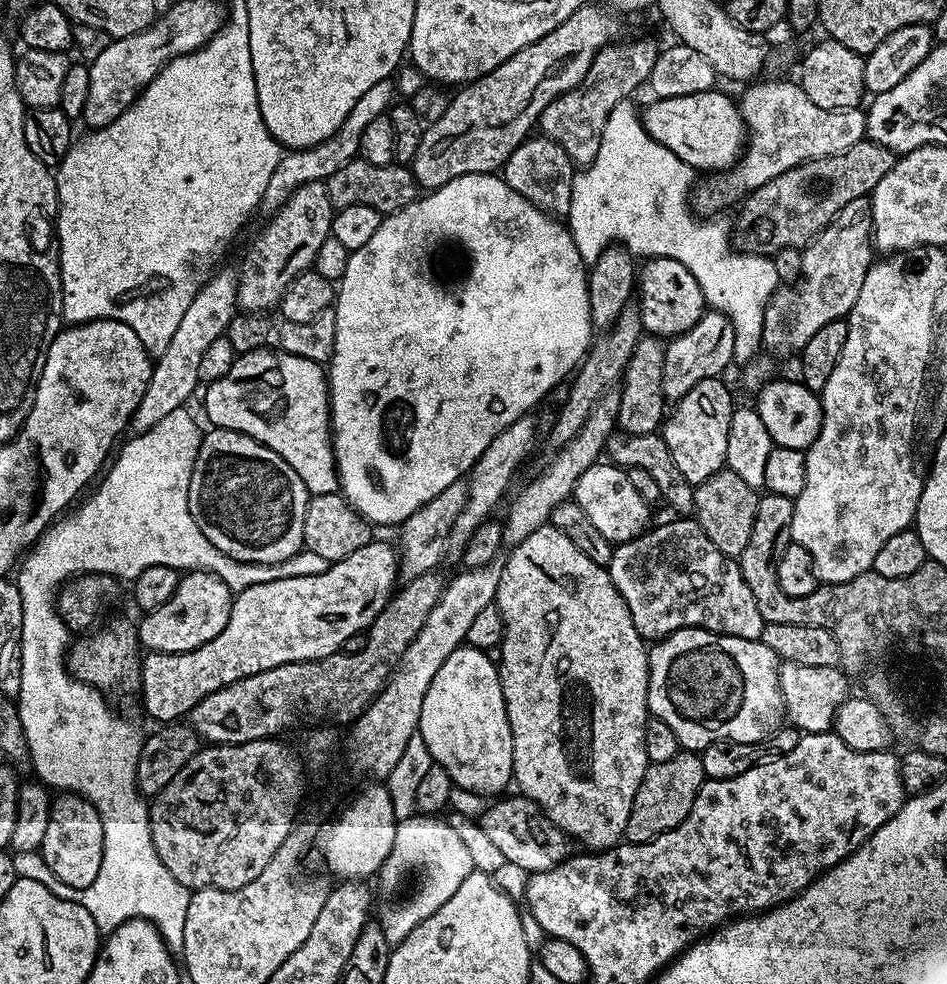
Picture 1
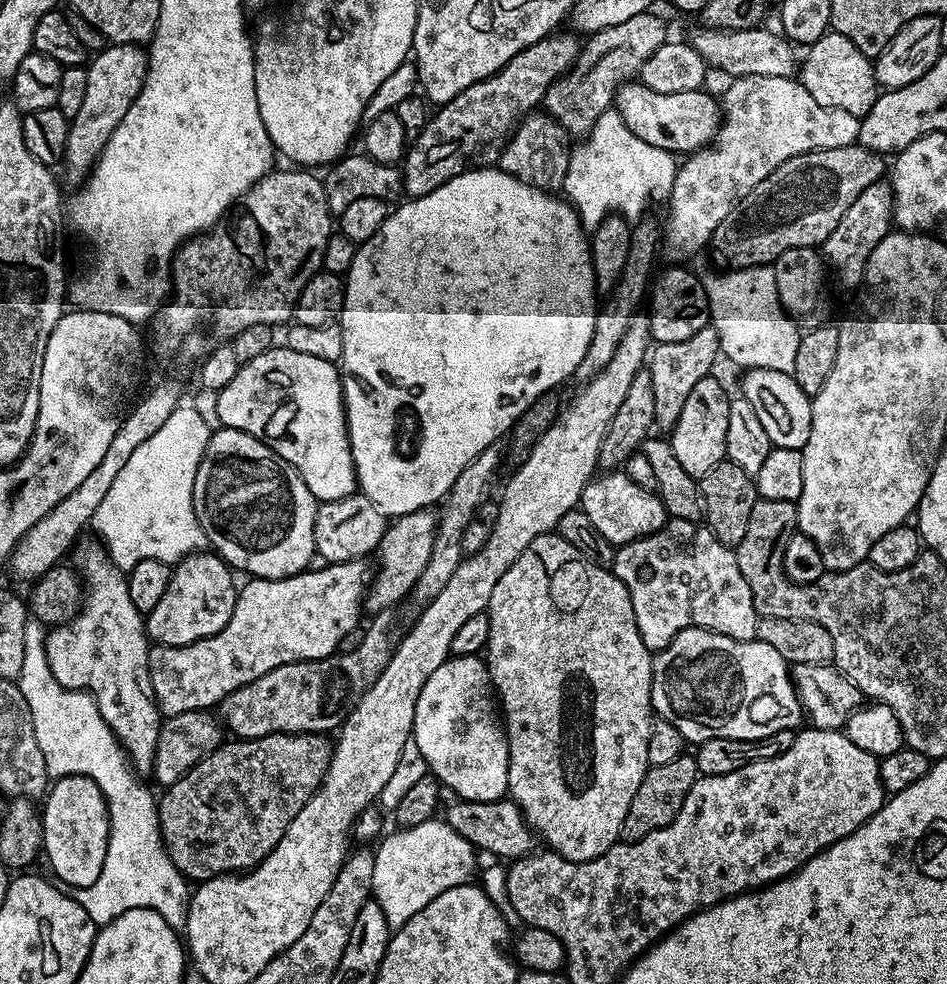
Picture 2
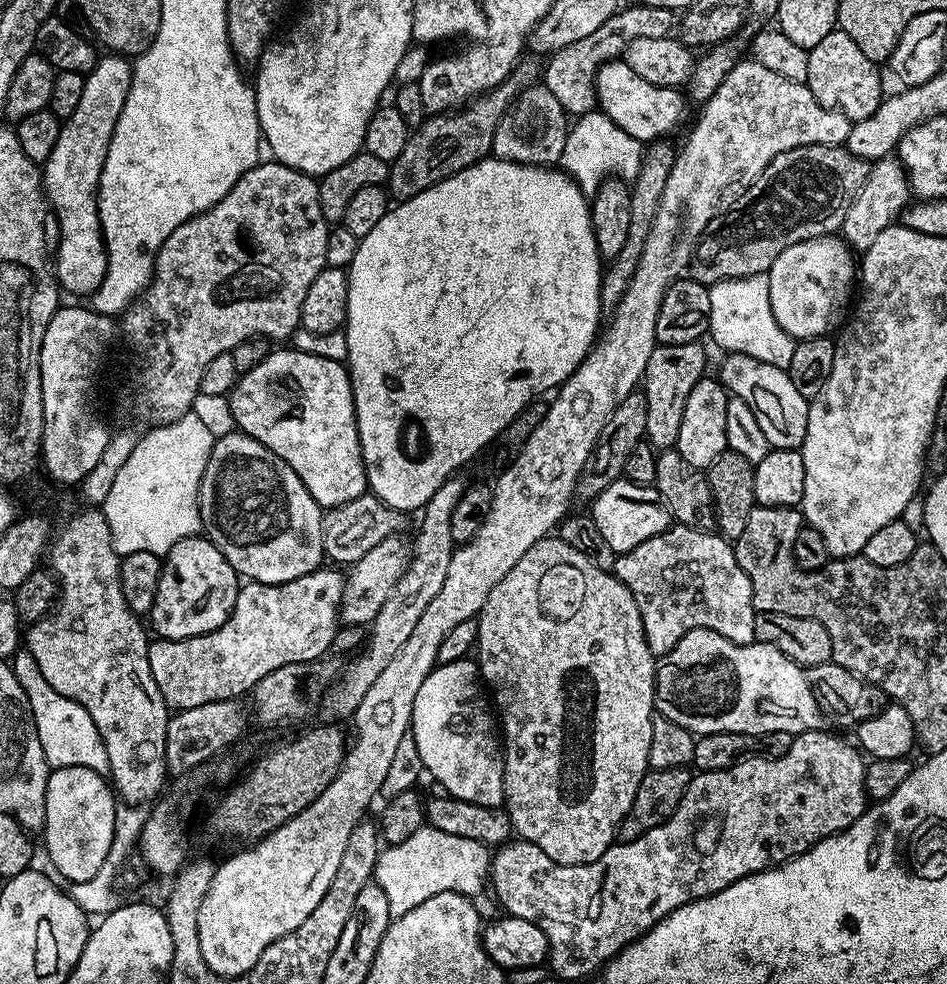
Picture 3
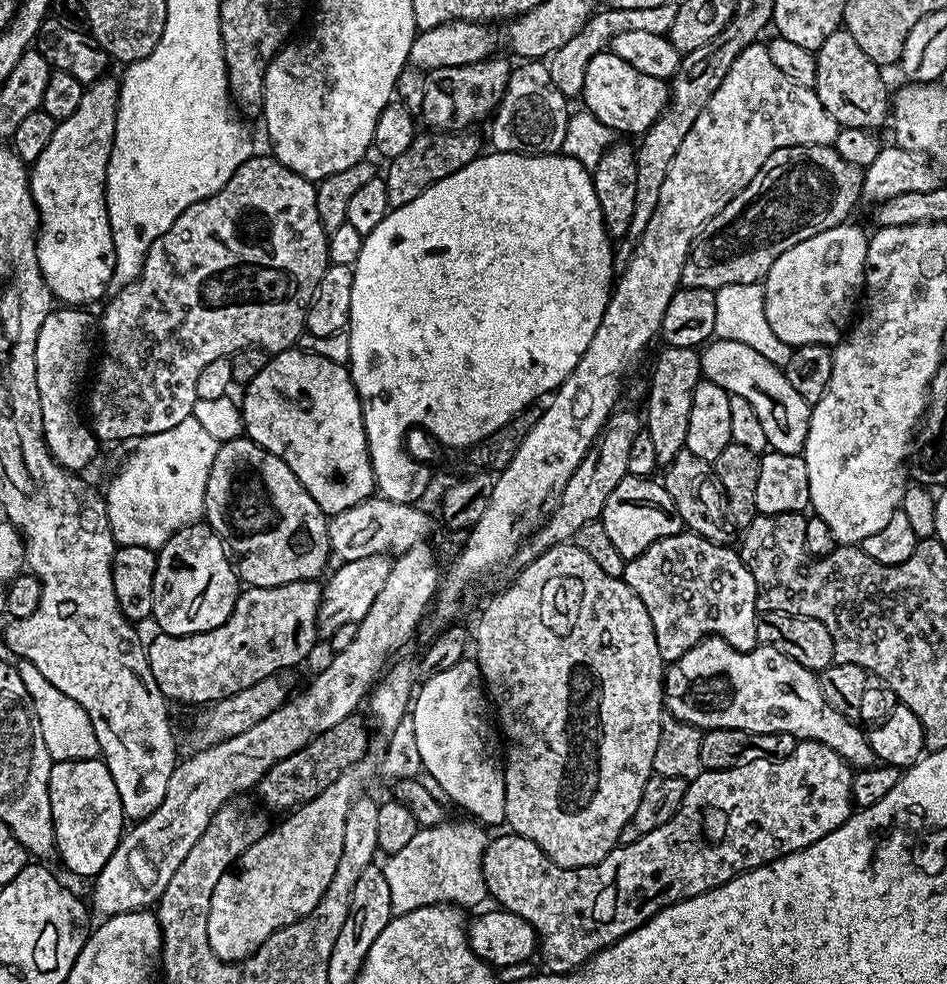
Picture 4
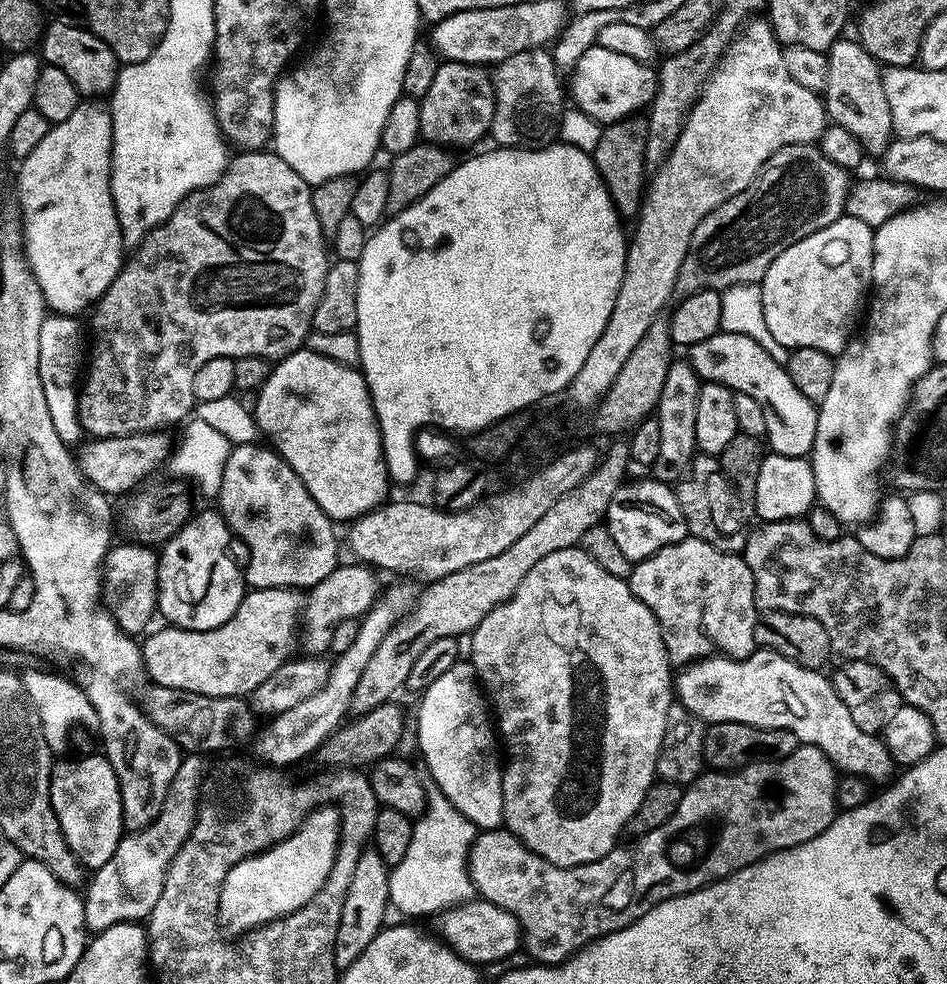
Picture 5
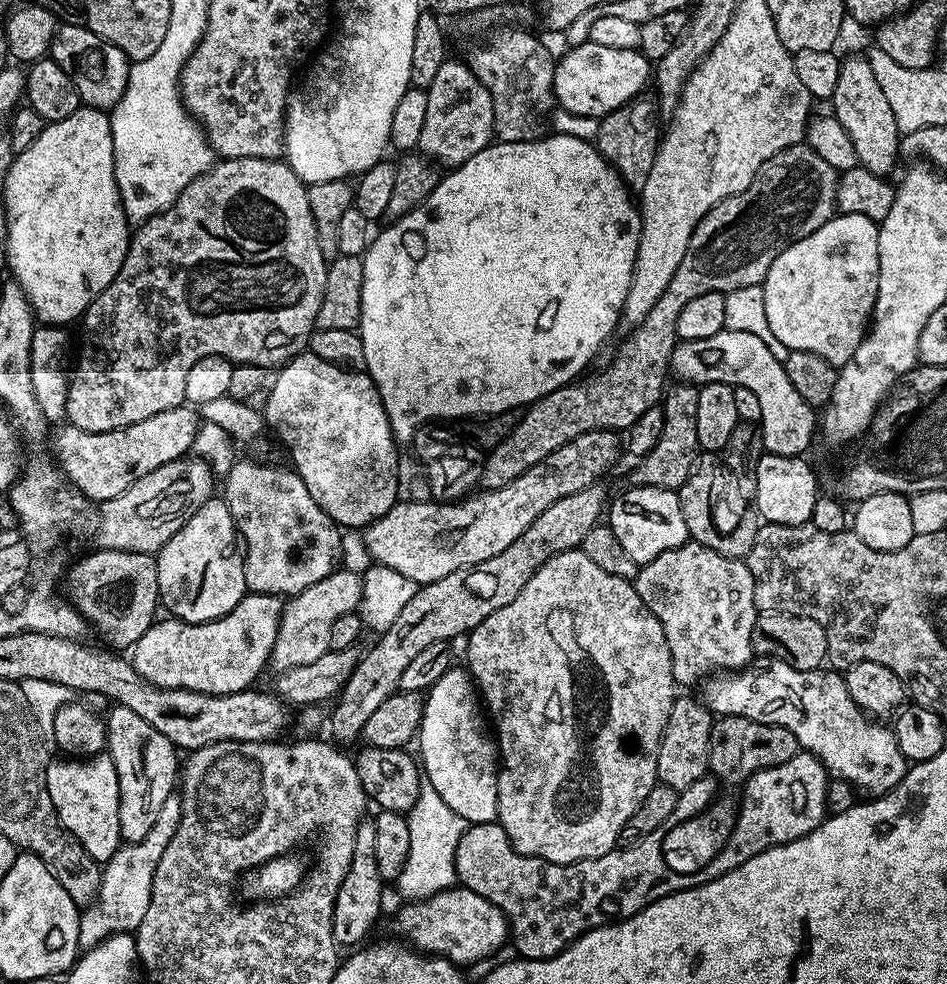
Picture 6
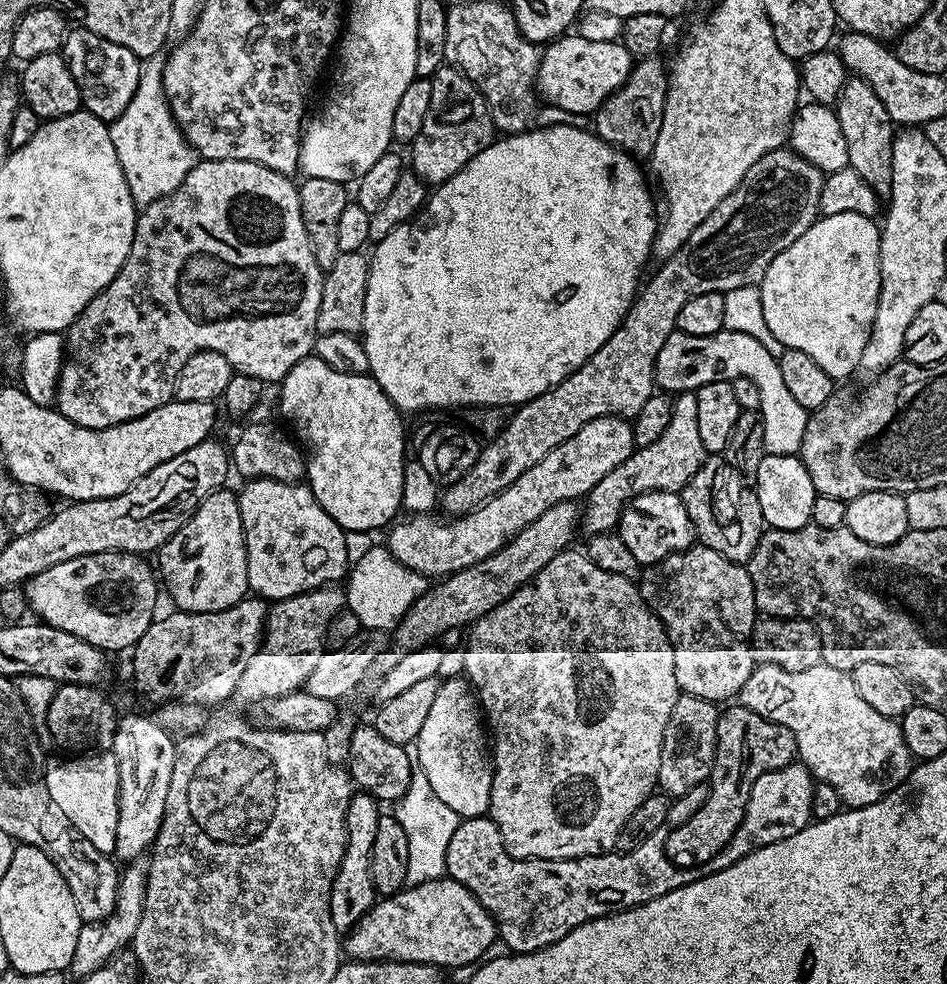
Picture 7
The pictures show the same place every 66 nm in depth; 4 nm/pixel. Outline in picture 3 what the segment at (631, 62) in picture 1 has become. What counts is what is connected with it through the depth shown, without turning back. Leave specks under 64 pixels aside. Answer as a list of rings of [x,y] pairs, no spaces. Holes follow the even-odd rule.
[[[646,2],[635,4],[614,14],[614,18],[602,22],[602,26],[594,30],[594,34],[581,38],[578,42],[553,52],[547,57],[548,65],[545,63],[542,68],[542,83],[550,90],[550,94],[554,94],[554,98],[558,98],[558,102],[564,107],[569,117],[583,117],[597,107],[595,82],[598,70],[603,64],[621,59],[628,44],[638,38],[662,38],[673,31],[673,9],[650,6]]]

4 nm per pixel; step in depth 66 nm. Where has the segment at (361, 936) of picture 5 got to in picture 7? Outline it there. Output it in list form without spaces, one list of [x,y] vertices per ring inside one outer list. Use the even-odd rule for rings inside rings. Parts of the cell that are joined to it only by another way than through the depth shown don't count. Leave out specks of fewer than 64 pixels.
[[[357,791],[350,798],[346,810],[346,846],[338,872],[330,890],[330,922],[334,922],[337,933],[347,934],[353,926],[372,909],[378,899],[376,887],[372,885],[372,851],[374,834],[378,834],[378,822],[382,815],[381,805],[367,792]]]

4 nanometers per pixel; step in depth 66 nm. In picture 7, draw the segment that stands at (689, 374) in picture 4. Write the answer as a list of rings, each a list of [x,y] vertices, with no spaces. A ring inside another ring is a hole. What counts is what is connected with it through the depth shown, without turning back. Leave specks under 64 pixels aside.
[[[695,394],[681,395],[674,403],[670,426],[666,426],[662,438],[658,438],[658,442],[650,442],[650,446],[637,448],[626,462],[622,462],[622,466],[614,466],[614,470],[610,470],[610,474],[606,474],[606,478],[588,492],[582,504],[583,531],[588,531],[589,537],[613,531],[619,525],[625,506],[636,496],[647,492],[679,493],[686,482],[698,474],[705,459],[702,438],[698,435],[698,398]]]

